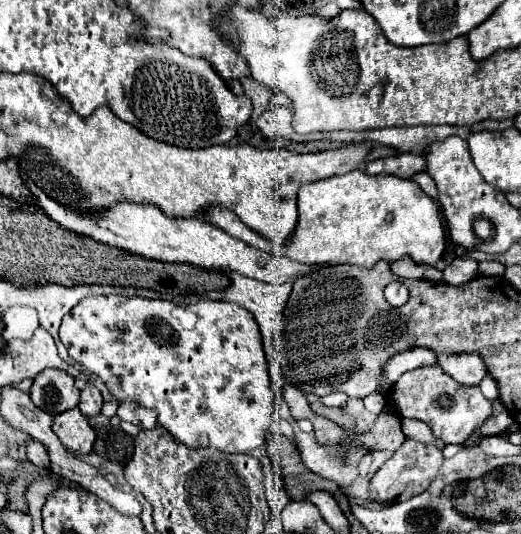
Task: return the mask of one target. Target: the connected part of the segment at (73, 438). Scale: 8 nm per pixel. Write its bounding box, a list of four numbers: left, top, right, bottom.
[53,408,95,454]

